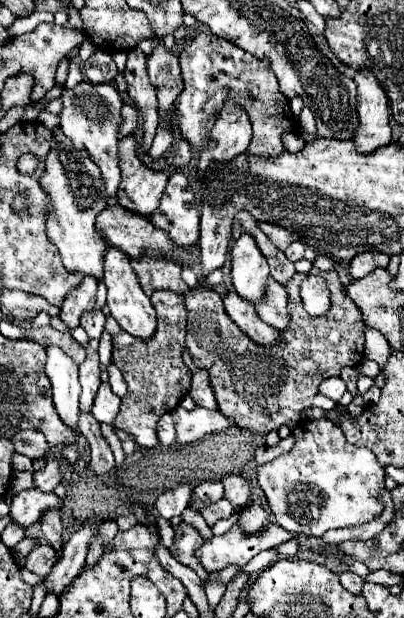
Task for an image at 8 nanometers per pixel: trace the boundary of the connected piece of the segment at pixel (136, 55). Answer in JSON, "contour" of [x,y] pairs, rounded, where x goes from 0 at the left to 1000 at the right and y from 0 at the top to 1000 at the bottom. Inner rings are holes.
{"contour":[[[324,78],[314,84],[314,110],[309,110],[309,126],[314,126],[314,152],[334,162],[339,178],[354,188],[354,230],[349,239],[369,243],[384,210],[394,201],[394,184],[389,184],[389,152],[379,146],[379,136],[369,133],[364,120],[364,91],[344,78]]]}

